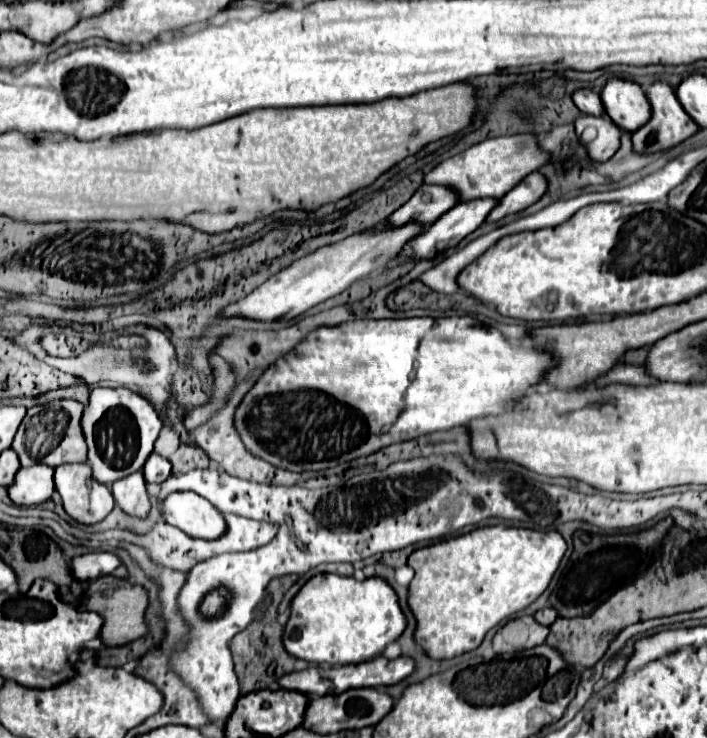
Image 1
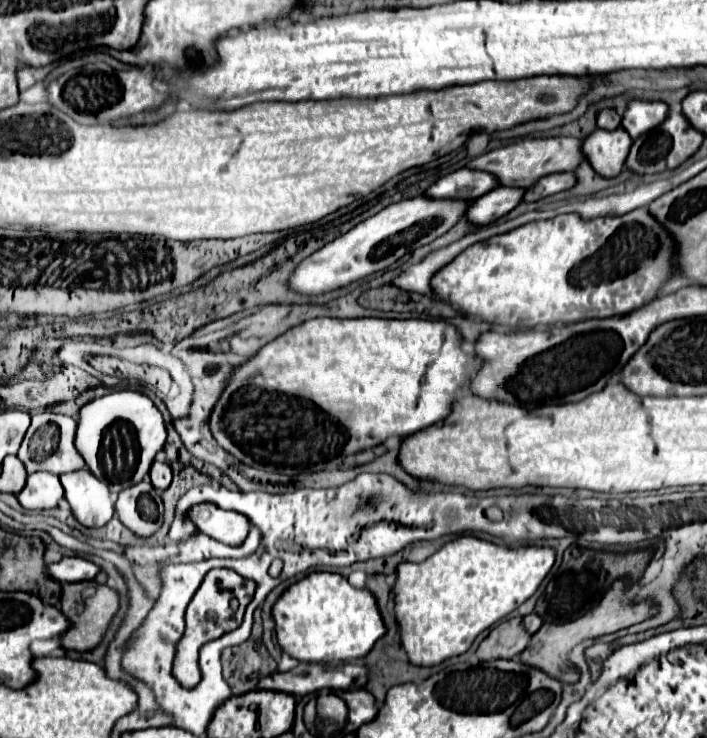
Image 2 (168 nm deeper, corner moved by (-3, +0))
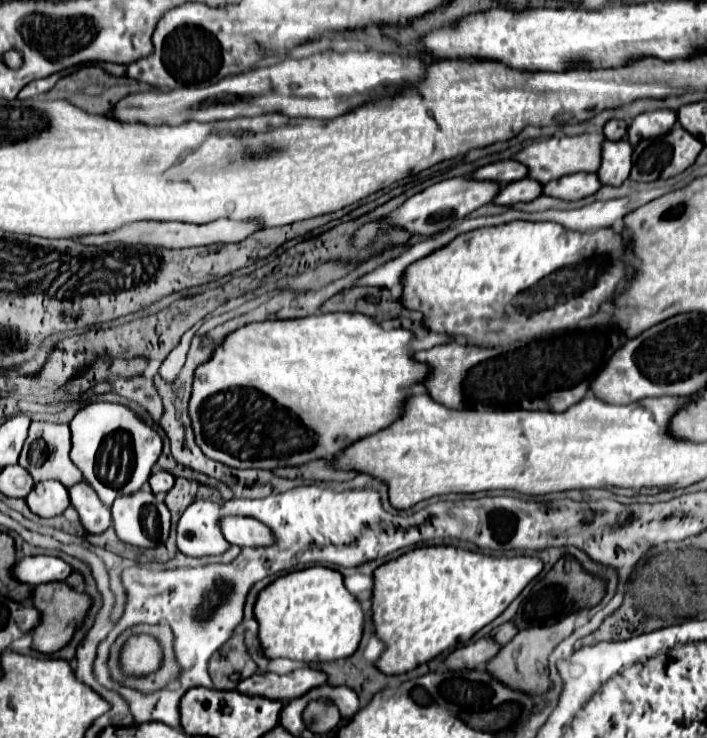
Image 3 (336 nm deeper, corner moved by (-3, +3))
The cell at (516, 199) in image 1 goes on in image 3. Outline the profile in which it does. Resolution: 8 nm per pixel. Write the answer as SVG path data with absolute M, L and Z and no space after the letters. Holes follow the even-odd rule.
M574 173L566 175L562 179L550 181L544 185L544 195L564 199L564 201L576 201L588 195L594 195L602 183L598 181L596 173Z

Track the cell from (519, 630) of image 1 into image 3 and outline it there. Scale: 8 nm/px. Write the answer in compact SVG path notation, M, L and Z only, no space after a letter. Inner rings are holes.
M482 637L472 645L454 649L444 659L444 665L448 669L482 669L498 651L500 645L496 645L490 637Z

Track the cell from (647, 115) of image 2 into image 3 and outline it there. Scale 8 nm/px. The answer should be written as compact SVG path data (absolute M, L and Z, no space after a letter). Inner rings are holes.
M670 109L642 113L632 121L632 125L628 129L628 141L632 145L638 145L642 139L666 135L674 127L674 123L676 123L676 113Z

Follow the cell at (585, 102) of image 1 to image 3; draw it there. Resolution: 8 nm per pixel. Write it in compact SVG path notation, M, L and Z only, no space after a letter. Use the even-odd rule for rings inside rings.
M612 119L612 121L608 121L606 127L604 127L604 135L606 135L606 139L610 139L610 141L620 141L620 139L626 137L626 129L628 129L628 125L626 125L624 121Z

